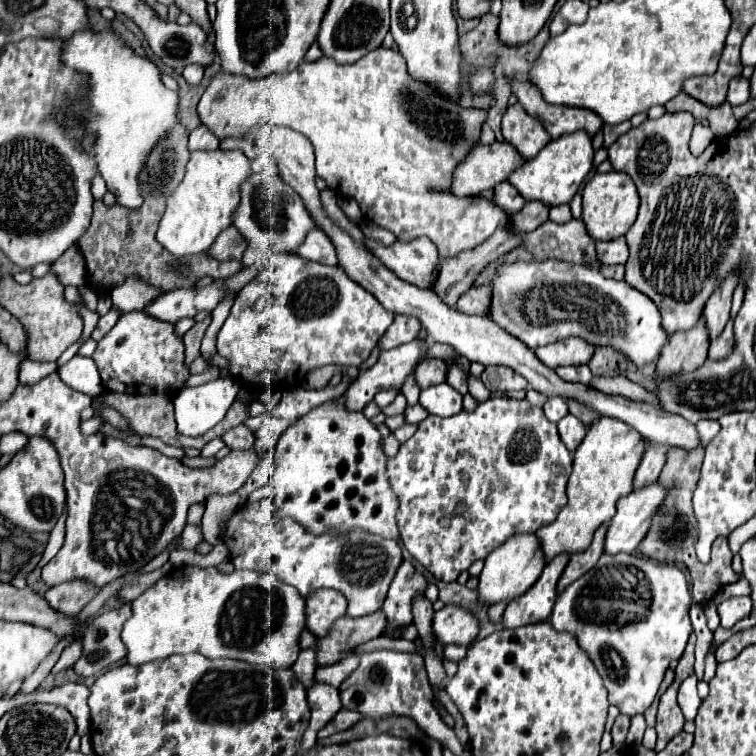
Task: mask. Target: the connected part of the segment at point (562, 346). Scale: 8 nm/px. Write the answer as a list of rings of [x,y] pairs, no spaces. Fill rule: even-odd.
[[[568,338],[560,340],[556,344],[546,344],[536,348],[536,356],[542,360],[544,366],[548,368],[558,368],[558,366],[578,366],[578,364],[588,364],[596,346],[588,344],[586,340],[580,338]]]

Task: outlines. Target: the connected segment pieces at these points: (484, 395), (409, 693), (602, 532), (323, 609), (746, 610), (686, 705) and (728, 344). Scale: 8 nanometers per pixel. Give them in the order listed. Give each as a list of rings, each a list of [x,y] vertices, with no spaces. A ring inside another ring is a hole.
[[[468,374],[468,392],[470,392],[470,396],[476,400],[476,402],[484,402],[484,400],[488,400],[490,398],[490,392],[486,390],[486,386],[482,384],[482,380],[480,378],[472,378],[472,374]]]
[[[394,650],[364,652],[360,656],[360,666],[340,686],[340,698],[344,708],[356,710],[372,720],[382,720],[388,716],[408,716],[430,738],[444,740],[442,736],[456,736],[454,730],[444,724],[434,706],[434,696],[428,688],[428,678],[424,672],[424,658],[420,654]]]
[[[602,524],[602,526],[596,530],[594,540],[592,540],[592,544],[588,546],[588,550],[578,552],[576,556],[570,556],[570,562],[568,562],[562,578],[558,580],[558,592],[562,592],[566,586],[570,586],[574,580],[578,580],[578,578],[584,576],[590,568],[596,566],[598,558],[600,558],[602,552],[604,552],[606,530],[608,530],[608,524]]]
[[[320,588],[306,596],[306,630],[314,636],[324,636],[332,628],[332,620],[338,620],[346,612],[346,600],[332,590]]]
[[[740,596],[740,598],[728,598],[718,606],[718,616],[720,616],[720,626],[722,628],[732,628],[738,620],[748,616],[752,610],[752,598],[750,596]]]
[[[690,674],[686,680],[682,680],[680,690],[678,690],[678,704],[682,708],[682,714],[686,720],[694,720],[698,714],[698,708],[702,704],[698,692],[696,692],[696,676]]]
[[[732,320],[726,324],[724,332],[720,332],[720,336],[714,338],[714,342],[710,344],[710,356],[712,360],[720,360],[726,358],[732,352],[732,344],[734,344],[734,334],[732,334]]]

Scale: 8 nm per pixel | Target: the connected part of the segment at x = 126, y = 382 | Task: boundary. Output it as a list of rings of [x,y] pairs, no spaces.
[[[146,312],[122,314],[116,326],[102,340],[98,340],[90,358],[100,372],[104,392],[174,396],[180,388],[184,388],[190,376],[184,366],[184,344],[182,338],[174,334],[174,326],[152,318]]]

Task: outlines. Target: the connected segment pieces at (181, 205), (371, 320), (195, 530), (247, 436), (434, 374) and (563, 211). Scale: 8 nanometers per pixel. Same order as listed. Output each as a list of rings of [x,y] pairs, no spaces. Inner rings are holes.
[[[240,150],[192,152],[184,180],[168,196],[166,212],[160,220],[158,242],[174,256],[194,256],[212,246],[216,236],[232,226],[232,214],[240,204],[240,184],[248,178],[250,160]]]
[[[292,252],[274,254],[266,268],[262,268],[258,276],[248,282],[236,296],[230,314],[218,332],[216,348],[218,354],[230,362],[232,376],[240,380],[252,380],[258,374],[270,372],[284,384],[300,384],[310,370],[326,364],[360,366],[370,356],[378,338],[388,330],[392,320],[394,314],[388,312],[378,300],[374,300],[370,292],[364,292],[360,284],[348,280],[340,268],[316,264]],[[264,296],[272,296],[272,300],[266,302],[262,310],[256,310],[254,304]]]
[[[188,524],[188,526],[184,528],[180,540],[182,540],[182,542],[180,542],[180,548],[182,548],[182,550],[194,550],[194,548],[202,542],[202,530],[200,530],[198,526]]]
[[[240,424],[240,426],[230,428],[230,430],[222,436],[222,440],[226,442],[226,446],[228,446],[230,450],[248,450],[248,448],[252,448],[252,444],[254,444],[254,434],[252,434],[244,424]]]
[[[440,358],[422,360],[416,366],[416,382],[420,388],[428,388],[428,386],[436,386],[436,384],[446,382],[446,374],[448,374],[448,366]]]
[[[562,204],[560,208],[552,208],[548,218],[550,218],[552,222],[556,222],[556,224],[564,224],[564,222],[570,222],[570,220],[572,220],[572,214],[570,214],[570,206],[568,206],[568,204]]]

